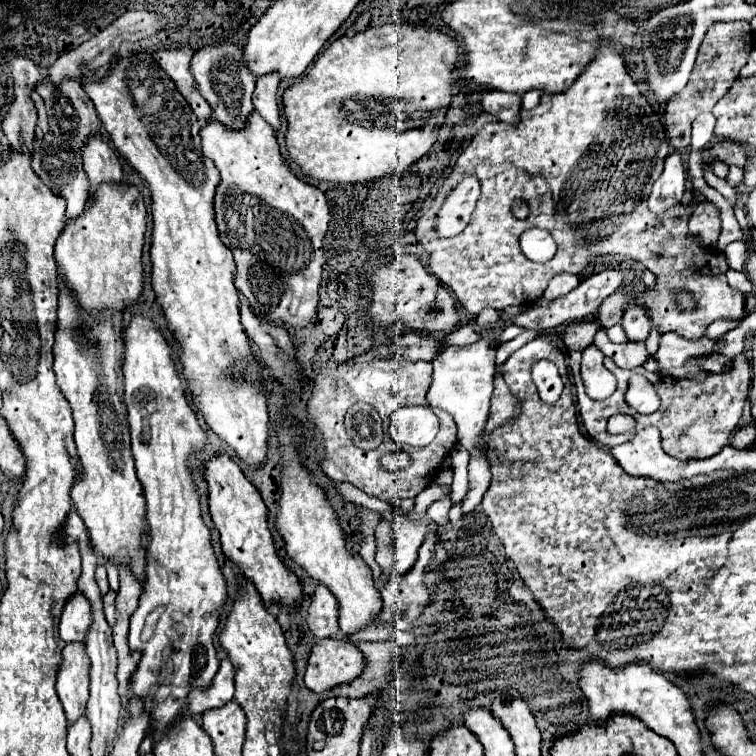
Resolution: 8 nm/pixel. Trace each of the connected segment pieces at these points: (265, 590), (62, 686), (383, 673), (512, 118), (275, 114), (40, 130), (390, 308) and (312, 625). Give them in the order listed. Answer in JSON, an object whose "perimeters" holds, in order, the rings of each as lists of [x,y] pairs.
{"perimeters":[[[[218,454],[206,460],[204,480],[208,486],[208,510],[216,530],[220,532],[222,552],[226,558],[238,564],[242,576],[246,576],[256,586],[266,604],[278,602],[288,608],[296,608],[302,600],[302,586],[274,550],[272,534],[268,530],[268,508],[262,502],[258,490],[248,482],[240,466],[228,454]]],[[[66,644],[62,664],[56,676],[56,690],[62,700],[68,726],[72,726],[86,710],[90,688],[90,658],[82,644]]],[[[358,642],[356,646],[366,658],[364,672],[358,678],[354,678],[354,682],[334,686],[334,690],[328,690],[326,696],[364,698],[370,692],[388,684],[388,676],[392,672],[392,654],[400,652],[402,648],[392,642]]],[[[498,90],[486,92],[484,98],[482,98],[484,110],[488,114],[496,116],[500,122],[506,122],[510,126],[518,124],[520,104],[522,104],[522,96],[518,96],[518,94],[502,94]]],[[[266,74],[258,78],[256,90],[254,90],[254,108],[256,112],[278,132],[282,122],[280,122],[280,108],[278,108],[278,86],[280,78],[278,74]]],[[[32,92],[32,100],[36,104],[36,110],[38,110],[38,124],[36,124],[36,138],[44,138],[44,134],[48,134],[48,118],[46,118],[46,108],[44,108],[44,102],[40,98],[38,92]]],[[[412,254],[396,256],[392,262],[374,268],[370,294],[372,294],[372,304],[368,308],[368,316],[376,324],[388,324],[400,320],[404,326],[432,336],[450,334],[452,330],[460,328],[458,308],[452,300],[450,290],[444,284],[440,284],[434,276],[424,272],[422,264],[418,264],[418,258],[414,258]]],[[[318,586],[306,616],[306,624],[316,638],[330,638],[338,634],[338,602],[326,586]]]]}

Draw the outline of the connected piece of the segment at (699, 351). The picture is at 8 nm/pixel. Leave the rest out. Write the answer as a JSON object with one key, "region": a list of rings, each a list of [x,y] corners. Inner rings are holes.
{"region":[[[666,332],[666,334],[662,334],[660,348],[656,352],[656,362],[662,370],[662,374],[670,374],[672,370],[680,368],[688,358],[712,354],[716,344],[718,344],[718,340],[712,340],[708,336],[688,340],[674,332]]]}

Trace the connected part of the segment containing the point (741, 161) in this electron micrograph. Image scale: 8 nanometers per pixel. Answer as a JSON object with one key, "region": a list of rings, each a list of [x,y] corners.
{"region":[[[718,142],[714,148],[706,148],[704,152],[702,152],[702,156],[704,156],[704,164],[706,164],[706,158],[708,156],[718,156],[722,162],[726,162],[728,166],[732,166],[732,164],[736,164],[736,166],[744,166],[746,164],[746,158],[748,158],[748,154],[746,154],[746,150],[744,150],[744,146],[742,144],[736,144],[736,142]]]}

